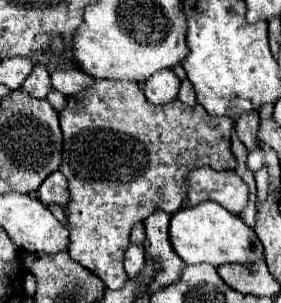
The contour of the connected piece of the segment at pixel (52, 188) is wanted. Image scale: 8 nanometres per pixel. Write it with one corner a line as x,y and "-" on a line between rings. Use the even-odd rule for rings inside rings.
61,171
51,173
39,187
39,201
49,205
49,203
57,203
63,209
69,203
69,191
67,191
67,179

